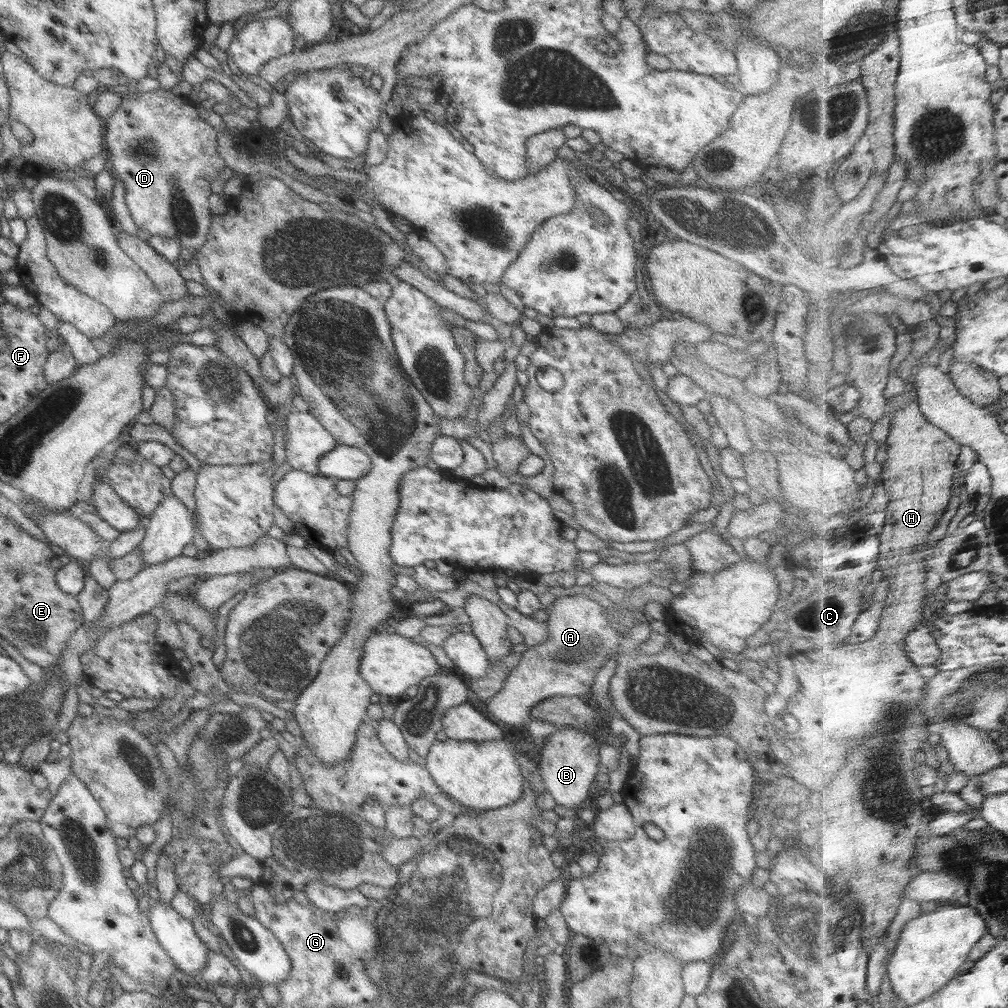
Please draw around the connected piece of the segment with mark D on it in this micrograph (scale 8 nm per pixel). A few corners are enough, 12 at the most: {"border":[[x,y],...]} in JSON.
{"border":[[170,91],[102,122],[135,226],[193,252],[225,168],[218,131]]}

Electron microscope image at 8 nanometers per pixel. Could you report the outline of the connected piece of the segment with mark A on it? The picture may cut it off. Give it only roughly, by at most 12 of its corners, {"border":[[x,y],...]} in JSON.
{"border":[[585,595],[549,605],[547,638],[485,710],[509,726],[550,696],[589,696],[621,643]]}

